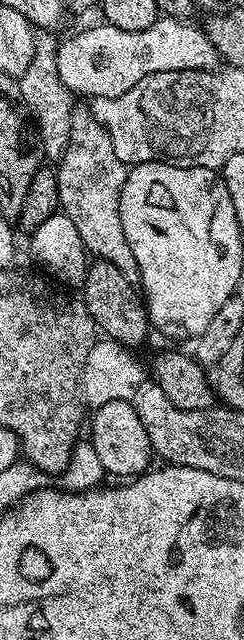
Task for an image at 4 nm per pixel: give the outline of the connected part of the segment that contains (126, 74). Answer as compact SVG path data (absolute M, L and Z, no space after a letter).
M163 16L156 23L152 23L152 27L144 27L144 31L120 31L120 27L112 27L105 23L94 25L91 29L82 29L75 37L70 37L67 41L63 40L59 44L58 70L60 71L60 79L64 83L64 87L68 87L71 93L79 98L93 99L124 95L124 91L136 87L136 83L140 83L140 79L144 79L144 75L152 75L156 71L213 70L220 61L218 52L206 38L205 32L199 26L197 29L192 24L185 20Z

